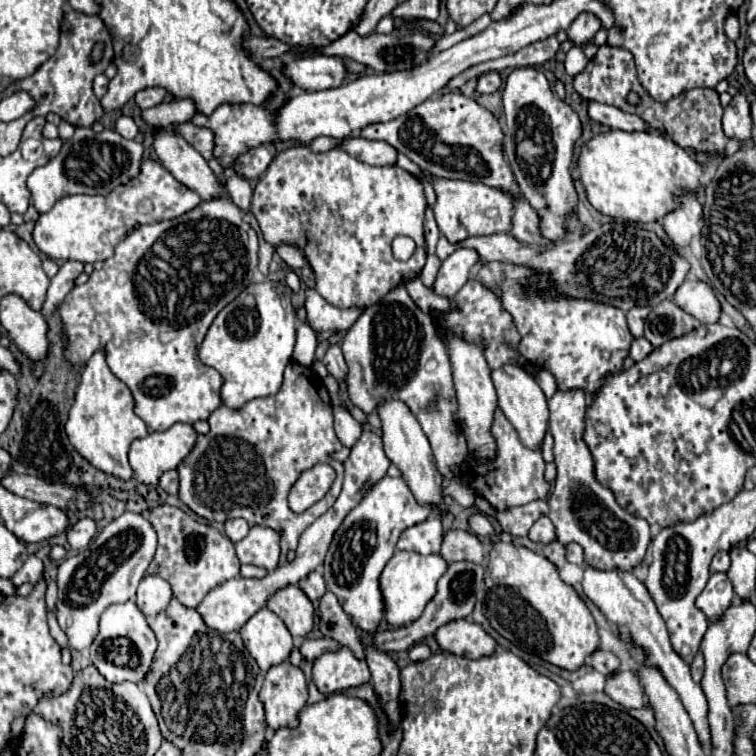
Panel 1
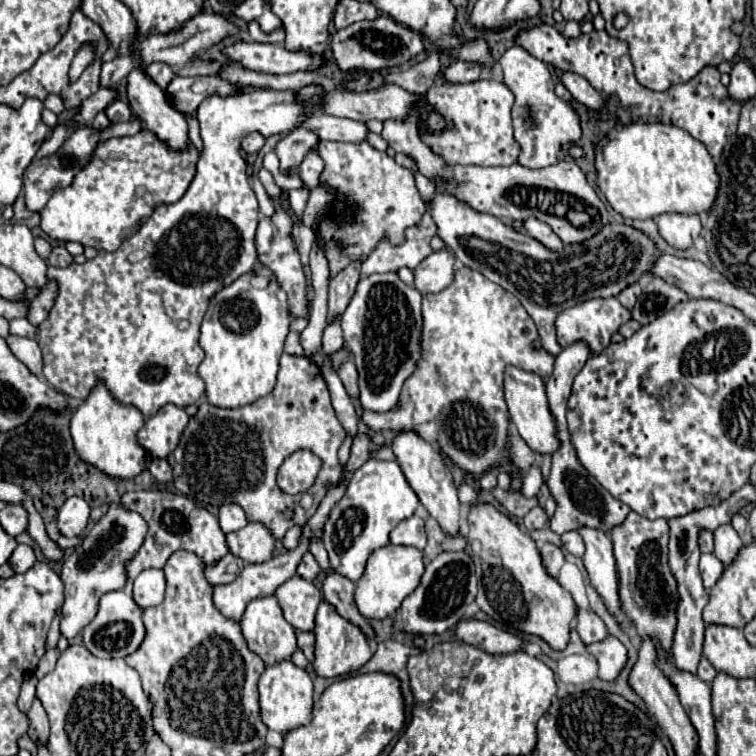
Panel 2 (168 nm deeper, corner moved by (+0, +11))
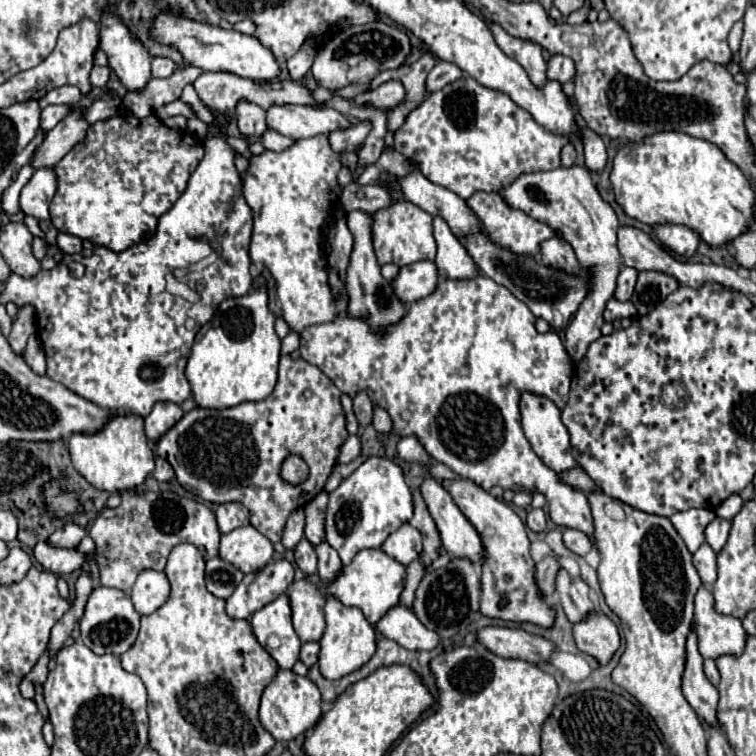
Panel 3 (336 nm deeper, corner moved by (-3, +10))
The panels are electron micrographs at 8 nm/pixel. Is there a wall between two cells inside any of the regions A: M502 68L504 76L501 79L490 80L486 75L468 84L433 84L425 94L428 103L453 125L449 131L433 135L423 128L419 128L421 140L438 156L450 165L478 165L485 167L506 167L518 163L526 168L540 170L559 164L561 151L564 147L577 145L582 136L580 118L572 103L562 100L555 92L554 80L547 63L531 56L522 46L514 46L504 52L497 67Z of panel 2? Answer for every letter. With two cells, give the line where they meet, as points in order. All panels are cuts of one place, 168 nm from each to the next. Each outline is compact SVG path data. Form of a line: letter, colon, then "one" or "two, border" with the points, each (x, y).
A: two, border (501, 79), (514, 97), (510, 118), (513, 138), (519, 148), (517, 162)

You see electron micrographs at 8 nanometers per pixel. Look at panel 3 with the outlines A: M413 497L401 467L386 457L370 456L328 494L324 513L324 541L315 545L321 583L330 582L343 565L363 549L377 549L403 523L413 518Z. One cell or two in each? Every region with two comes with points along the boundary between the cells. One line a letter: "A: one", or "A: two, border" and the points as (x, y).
A: two, border (324, 540), (336, 551), (343, 564)

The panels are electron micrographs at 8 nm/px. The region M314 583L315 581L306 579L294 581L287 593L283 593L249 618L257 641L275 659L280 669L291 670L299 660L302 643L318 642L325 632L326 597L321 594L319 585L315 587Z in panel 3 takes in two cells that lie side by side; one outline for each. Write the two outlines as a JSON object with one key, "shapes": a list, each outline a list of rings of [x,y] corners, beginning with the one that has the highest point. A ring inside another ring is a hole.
{"shapes":[[[[300,579],[300,581],[294,581],[287,592],[292,609],[293,628],[295,628],[297,636],[299,636],[299,640],[302,643],[320,641],[326,629],[324,617],[326,597],[321,594],[319,585],[315,587],[314,583],[315,581],[313,580]]],[[[283,593],[249,620],[257,641],[275,659],[277,666],[291,670],[299,660],[302,641],[293,628],[288,594]]]]}

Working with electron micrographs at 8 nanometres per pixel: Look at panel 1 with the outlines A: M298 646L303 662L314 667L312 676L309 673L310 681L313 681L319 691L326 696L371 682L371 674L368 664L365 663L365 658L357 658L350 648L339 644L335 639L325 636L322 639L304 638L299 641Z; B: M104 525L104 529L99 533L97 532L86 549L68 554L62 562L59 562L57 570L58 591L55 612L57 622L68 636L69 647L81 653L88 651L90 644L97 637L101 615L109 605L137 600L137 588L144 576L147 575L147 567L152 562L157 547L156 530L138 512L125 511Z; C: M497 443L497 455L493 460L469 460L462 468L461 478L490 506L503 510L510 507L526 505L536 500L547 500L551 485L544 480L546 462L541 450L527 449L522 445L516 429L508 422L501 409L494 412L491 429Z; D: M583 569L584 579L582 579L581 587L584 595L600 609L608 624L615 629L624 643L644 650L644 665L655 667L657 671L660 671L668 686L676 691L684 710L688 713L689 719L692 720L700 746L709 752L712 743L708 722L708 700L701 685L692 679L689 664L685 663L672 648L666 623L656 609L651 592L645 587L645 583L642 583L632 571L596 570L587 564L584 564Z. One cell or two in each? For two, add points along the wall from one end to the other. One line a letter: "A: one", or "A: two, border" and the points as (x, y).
A: two, border (339, 644), (336, 649), (322, 652), (310, 663)
B: one
C: one
D: one

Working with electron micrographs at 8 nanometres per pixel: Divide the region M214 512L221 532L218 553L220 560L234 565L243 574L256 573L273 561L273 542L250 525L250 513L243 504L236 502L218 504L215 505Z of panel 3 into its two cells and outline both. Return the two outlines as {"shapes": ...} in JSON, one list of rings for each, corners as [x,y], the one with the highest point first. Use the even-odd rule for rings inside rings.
{"shapes":[[[[230,502],[215,505],[217,526],[221,534],[230,533],[233,529],[250,524],[250,513],[243,504]]],[[[250,524],[244,527],[233,529],[230,533],[221,534],[218,557],[228,564],[234,565],[240,573],[256,573],[263,569],[267,563],[272,562],[274,549],[273,542],[267,539],[265,535],[259,533],[255,527]]]]}

